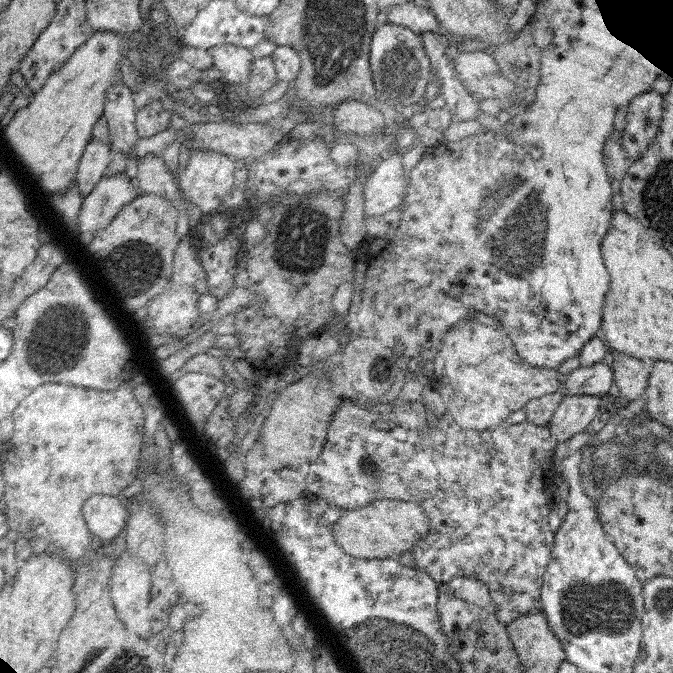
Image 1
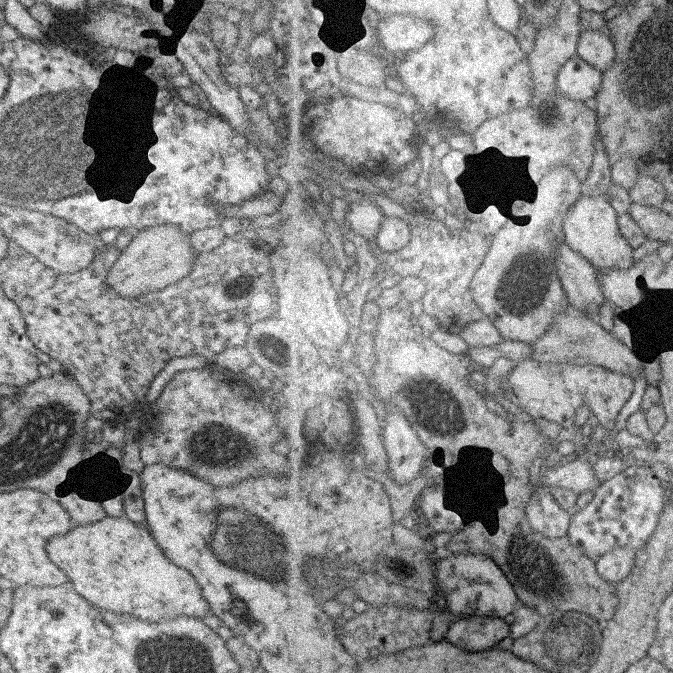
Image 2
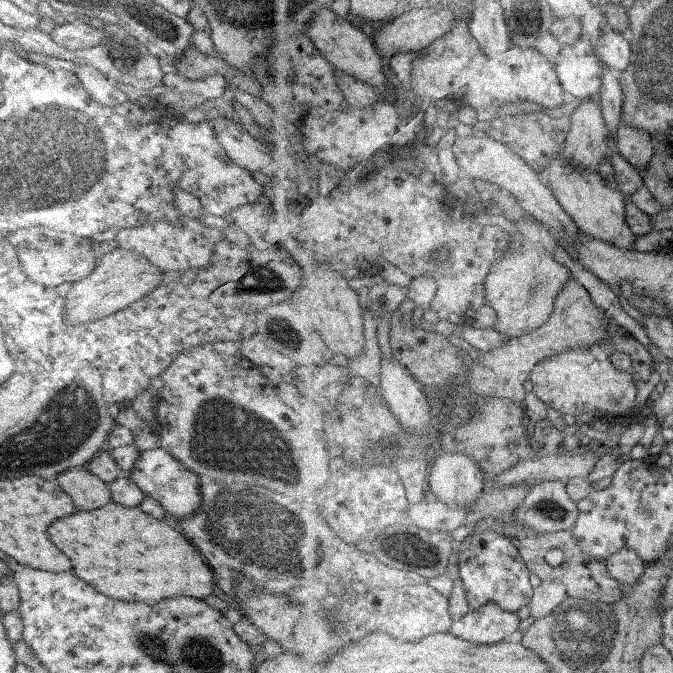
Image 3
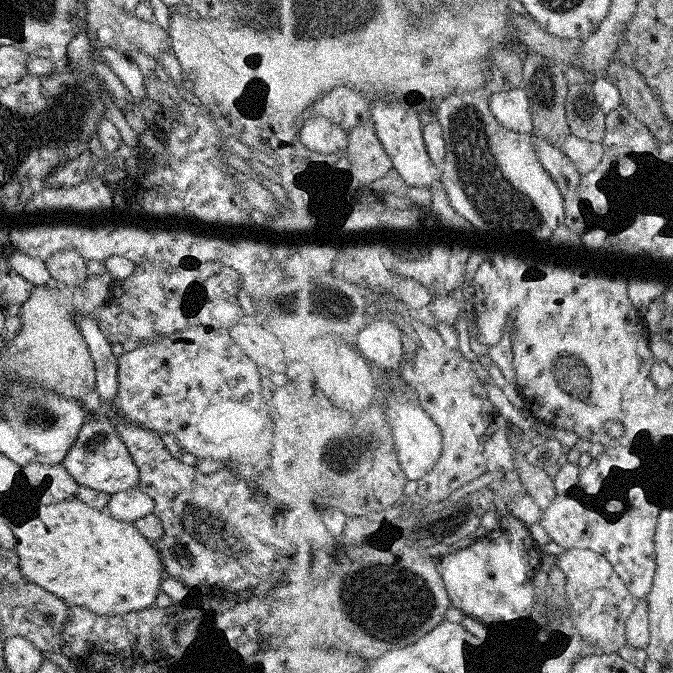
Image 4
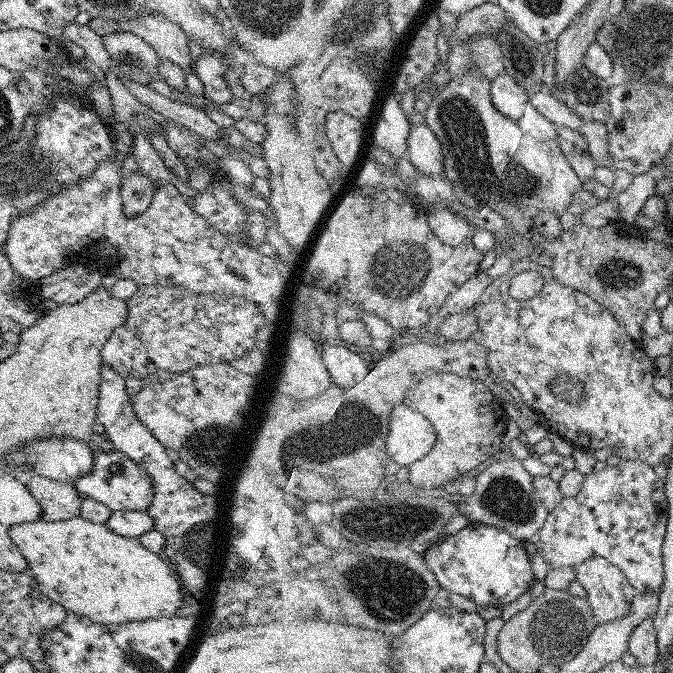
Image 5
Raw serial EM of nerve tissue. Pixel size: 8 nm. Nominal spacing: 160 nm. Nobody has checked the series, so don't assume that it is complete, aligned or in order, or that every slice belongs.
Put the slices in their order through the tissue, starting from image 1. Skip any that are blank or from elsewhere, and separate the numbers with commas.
1, 2, 3, 5, 4

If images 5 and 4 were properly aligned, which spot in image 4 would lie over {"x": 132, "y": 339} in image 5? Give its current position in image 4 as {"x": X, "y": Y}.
{"x": 128, "y": 311}

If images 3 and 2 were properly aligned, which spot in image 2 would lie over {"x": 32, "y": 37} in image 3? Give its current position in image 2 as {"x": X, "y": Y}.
{"x": 46, "y": 28}

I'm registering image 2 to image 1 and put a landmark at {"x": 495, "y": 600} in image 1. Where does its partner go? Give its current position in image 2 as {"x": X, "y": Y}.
{"x": 39, "y": 264}

